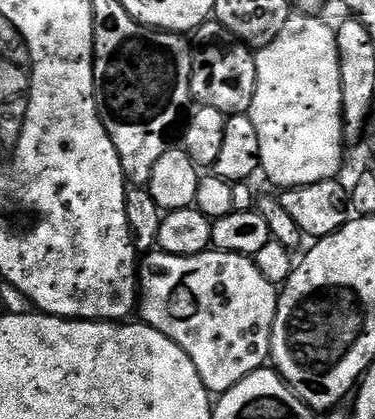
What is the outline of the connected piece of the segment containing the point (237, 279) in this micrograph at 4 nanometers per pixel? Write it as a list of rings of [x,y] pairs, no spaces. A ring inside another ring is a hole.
[[[154,250],[139,264],[139,316],[159,334],[171,338],[195,362],[199,378],[210,394],[231,390],[247,374],[266,367],[273,323],[277,313],[278,285],[272,284],[248,256],[210,250],[194,256],[172,256]]]

